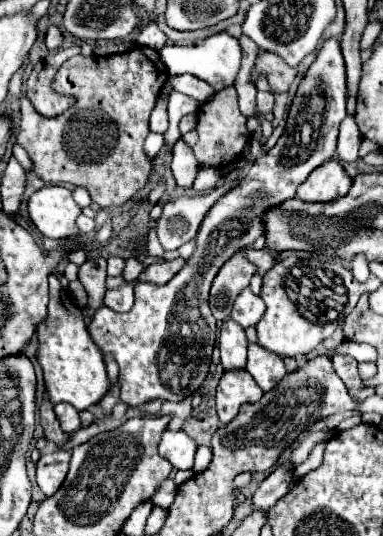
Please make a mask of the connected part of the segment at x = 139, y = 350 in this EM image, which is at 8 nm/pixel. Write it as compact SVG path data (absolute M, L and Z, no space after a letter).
M325 40L323 48L319 50L319 56L311 64L307 76L299 84L297 96L291 104L289 116L287 116L287 126L279 142L265 152L249 170L249 174L235 186L231 192L221 196L209 214L201 222L201 230L197 232L197 250L193 256L187 260L187 264L179 270L175 278L171 278L163 286L155 284L135 284L135 304L129 312L121 314L115 312L107 306L101 306L95 310L93 320L89 324L89 334L97 348L103 354L111 354L115 362L119 364L119 398L125 402L129 408L143 406L151 400L173 400L179 402L187 396L193 396L199 386L203 384L209 364L211 364L211 352L215 344L215 318L209 310L209 288L211 282L217 274L217 270L241 248L247 248L263 234L263 224L261 224L261 214L263 210L281 204L285 198L293 198L297 186L309 176L311 170L315 170L321 162L333 158L335 146L337 146L337 132L339 132L339 122L347 116L345 108L345 62L341 56L341 46L337 40Z

